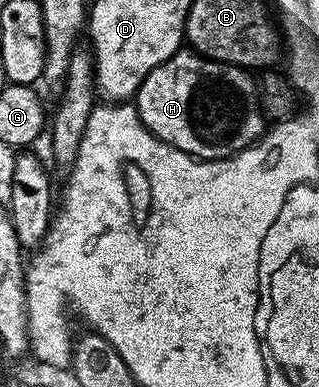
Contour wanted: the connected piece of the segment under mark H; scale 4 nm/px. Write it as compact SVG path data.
M180 49L175 55L168 57L168 61L156 65L156 69L152 69L152 73L148 73L148 77L144 77L144 81L138 87L136 106L138 115L142 118L143 128L145 128L149 134L151 131L151 133L158 138L155 140L157 140L159 144L180 149L186 155L194 156L195 159L203 161L221 161L237 156L239 153L245 152L247 149L255 146L255 144L263 138L264 134L262 134L262 130L268 127L268 122L262 113L262 107L259 103L259 84L256 82L255 76L252 77L250 75L253 74L245 67L237 67L231 63L217 63L215 59L206 59L193 49Z

